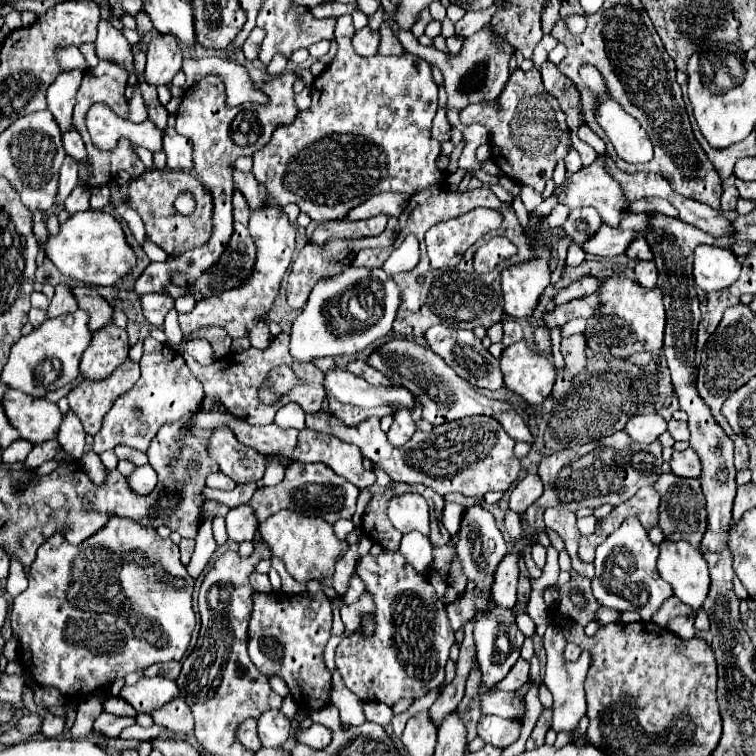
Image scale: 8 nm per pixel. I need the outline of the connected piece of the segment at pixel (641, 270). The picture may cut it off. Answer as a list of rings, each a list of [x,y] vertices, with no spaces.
[[[637,261],[635,265],[637,283],[645,289],[653,289],[657,285],[657,269],[653,261]]]

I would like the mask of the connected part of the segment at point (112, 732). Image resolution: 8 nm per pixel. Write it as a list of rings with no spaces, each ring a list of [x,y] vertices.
[[[101,713],[93,723],[93,731],[103,733],[107,737],[117,737],[125,727],[129,727],[133,723],[135,723],[133,717],[115,717],[111,713]]]

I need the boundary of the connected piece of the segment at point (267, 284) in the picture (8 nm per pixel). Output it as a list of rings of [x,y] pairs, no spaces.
[[[267,201],[259,209],[251,211],[249,231],[257,245],[257,263],[253,269],[253,277],[247,279],[237,289],[225,291],[211,299],[201,299],[195,305],[195,309],[191,309],[191,313],[179,315],[179,327],[181,327],[183,335],[189,335],[207,325],[217,325],[217,327],[223,327],[233,339],[237,339],[237,337],[247,335],[255,327],[257,317],[263,317],[269,313],[271,303],[275,301],[275,297],[279,293],[281,279],[283,279],[283,275],[291,263],[293,251],[295,251],[295,227],[277,203]]]

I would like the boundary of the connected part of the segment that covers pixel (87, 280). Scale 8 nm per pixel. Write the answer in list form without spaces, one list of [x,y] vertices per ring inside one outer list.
[[[81,211],[71,215],[59,225],[57,235],[49,235],[43,241],[45,257],[67,277],[85,285],[113,285],[123,279],[135,265],[135,253],[127,245],[121,223],[103,211]]]

